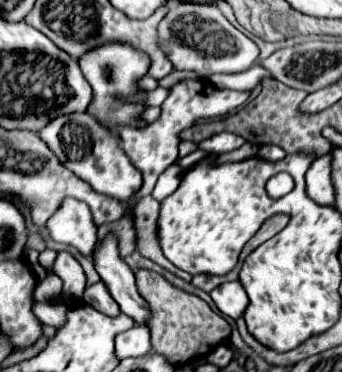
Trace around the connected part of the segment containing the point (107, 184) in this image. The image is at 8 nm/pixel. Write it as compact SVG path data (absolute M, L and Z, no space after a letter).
M90 113L66 115L62 119L54 119L54 123L46 125L40 131L40 139L54 151L54 155L80 179L90 183L96 193L108 195L120 203L128 203L134 193L142 187L142 173L130 163L126 153L120 147L120 139L110 139Z

